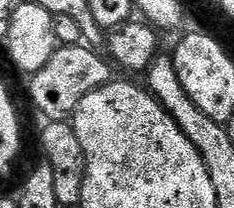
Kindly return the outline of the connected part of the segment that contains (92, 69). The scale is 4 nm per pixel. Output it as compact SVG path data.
M85 44L61 45L48 60L48 64L29 79L30 96L47 121L64 122L71 119L84 96L106 86L113 79L113 69L109 61L99 54L99 51Z

